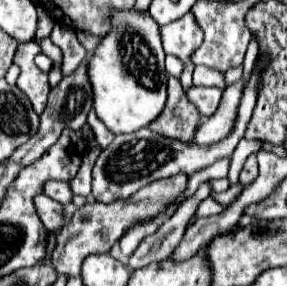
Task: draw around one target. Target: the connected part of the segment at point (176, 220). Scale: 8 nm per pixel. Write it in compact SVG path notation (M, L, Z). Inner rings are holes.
M205 181L201 183L201 187L197 189L195 195L191 195L189 199L185 199L181 203L181 207L175 211L173 217L169 217L153 235L147 235L137 251L131 255L129 259L129 267L131 269L139 269L139 267L145 267L149 263L155 263L155 261L163 261L167 257L173 255L173 251L177 249L177 245L181 243L183 239L183 233L187 229L187 221L189 217L195 213L197 205L211 195L211 185Z

